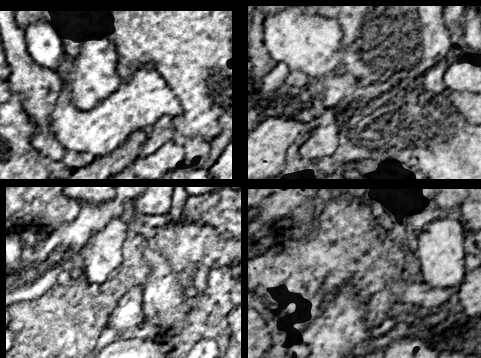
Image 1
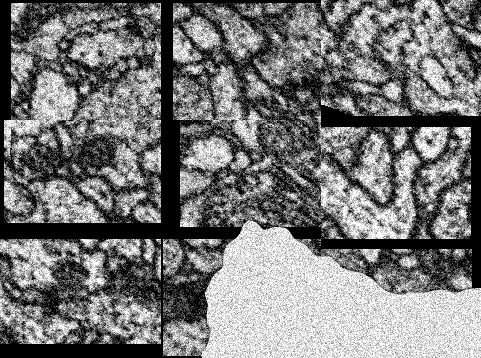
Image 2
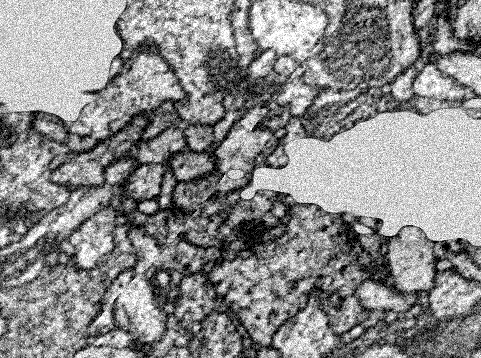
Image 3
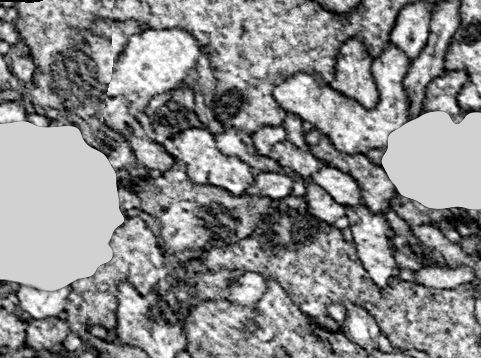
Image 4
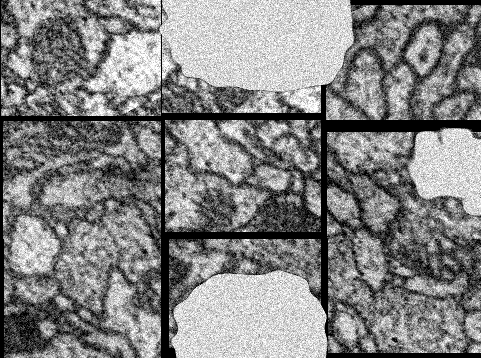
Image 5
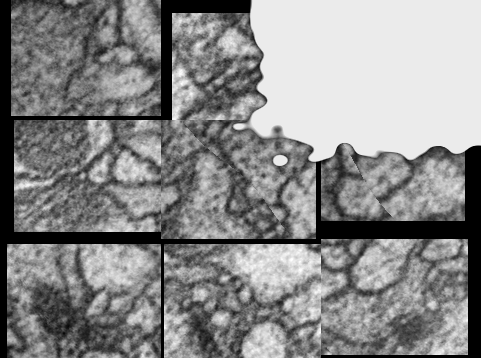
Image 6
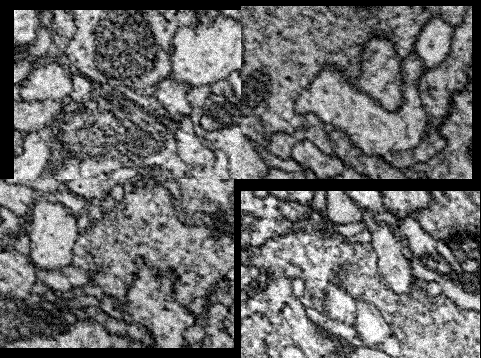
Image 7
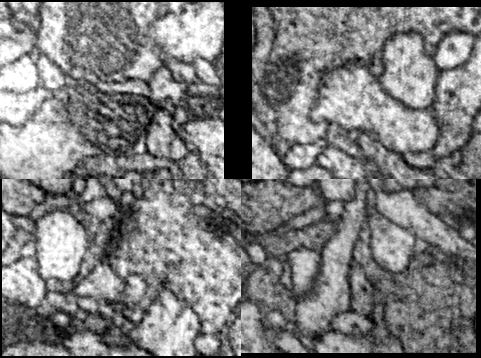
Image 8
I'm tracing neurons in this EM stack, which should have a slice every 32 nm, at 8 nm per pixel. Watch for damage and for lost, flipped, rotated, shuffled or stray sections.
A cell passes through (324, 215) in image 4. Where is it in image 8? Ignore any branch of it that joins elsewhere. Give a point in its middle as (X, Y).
(336, 186)

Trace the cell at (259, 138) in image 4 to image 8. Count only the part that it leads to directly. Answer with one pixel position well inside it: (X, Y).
(297, 157)

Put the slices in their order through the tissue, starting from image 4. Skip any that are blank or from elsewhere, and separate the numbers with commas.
4, 5, 2, 7, 1, 3, 6, 8

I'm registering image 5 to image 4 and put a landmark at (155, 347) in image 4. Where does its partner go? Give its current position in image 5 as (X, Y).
(139, 334)

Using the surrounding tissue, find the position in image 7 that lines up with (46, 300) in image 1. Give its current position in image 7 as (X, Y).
(451, 310)

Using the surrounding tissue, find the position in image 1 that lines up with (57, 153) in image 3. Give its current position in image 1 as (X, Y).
(54, 168)

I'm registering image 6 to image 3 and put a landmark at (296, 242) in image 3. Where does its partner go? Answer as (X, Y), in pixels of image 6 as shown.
(452, 336)

